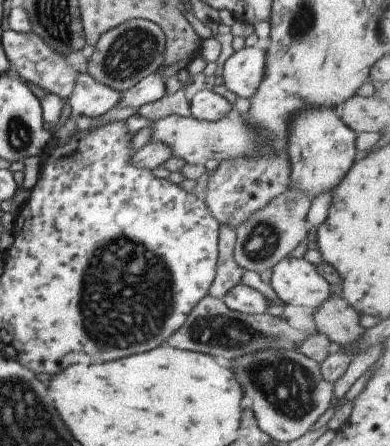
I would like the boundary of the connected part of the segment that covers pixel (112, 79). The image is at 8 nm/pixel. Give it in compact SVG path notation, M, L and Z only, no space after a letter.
M143 18L127 20L100 36L88 62L88 73L93 79L118 92L137 85L162 66L166 53L166 35L155 22Z

